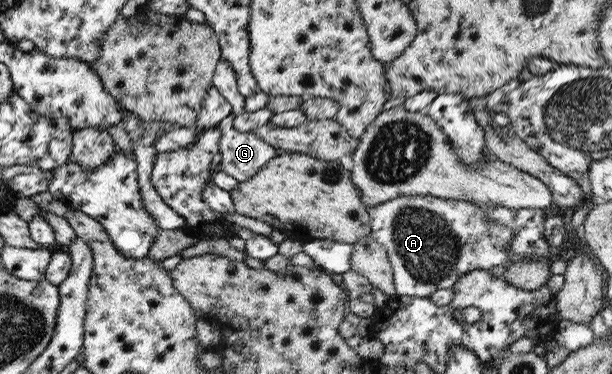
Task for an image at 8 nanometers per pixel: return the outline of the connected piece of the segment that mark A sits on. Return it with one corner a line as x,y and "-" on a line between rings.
429,195
401,196
366,209
369,230
376,245
384,248
392,270
395,294
416,298
429,298
437,290
451,289
455,281
466,272
489,270
509,260
511,230
491,224
485,213
467,201
439,199

